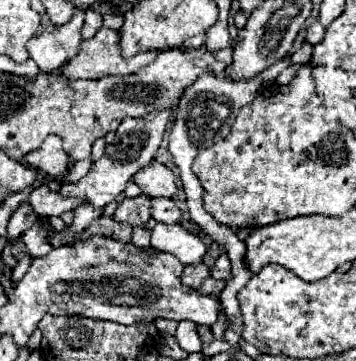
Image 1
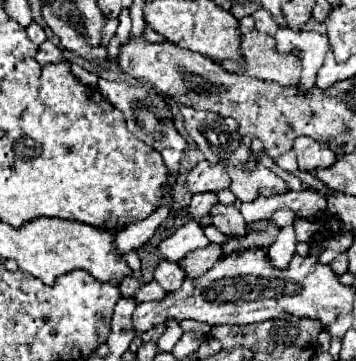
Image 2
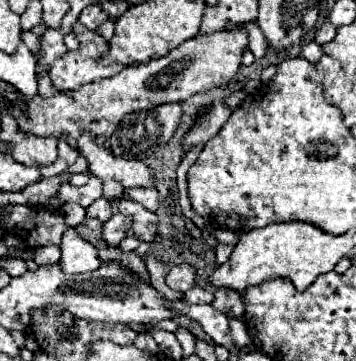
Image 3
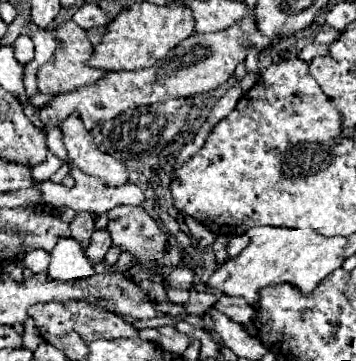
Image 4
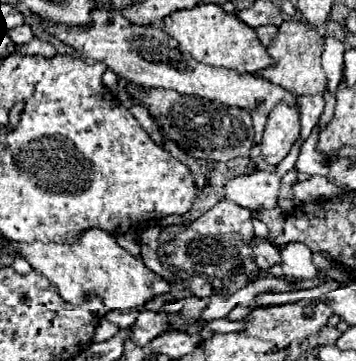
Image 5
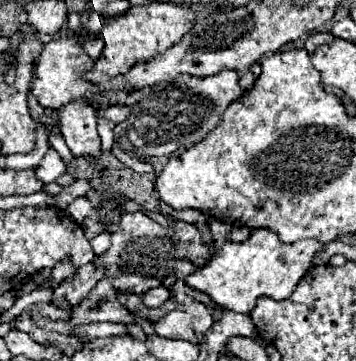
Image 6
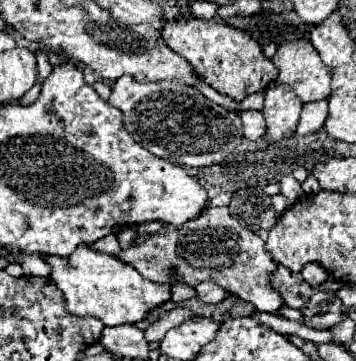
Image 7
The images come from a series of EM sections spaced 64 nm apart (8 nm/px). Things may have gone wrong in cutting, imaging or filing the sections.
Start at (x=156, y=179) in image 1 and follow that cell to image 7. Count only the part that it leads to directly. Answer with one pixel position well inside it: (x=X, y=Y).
(x=281, y=109)

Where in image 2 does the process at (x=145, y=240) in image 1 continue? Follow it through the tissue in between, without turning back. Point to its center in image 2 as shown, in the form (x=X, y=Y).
(x=197, y=262)

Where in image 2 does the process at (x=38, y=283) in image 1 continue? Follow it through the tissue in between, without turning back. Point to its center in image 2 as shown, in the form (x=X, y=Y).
(x=241, y=289)

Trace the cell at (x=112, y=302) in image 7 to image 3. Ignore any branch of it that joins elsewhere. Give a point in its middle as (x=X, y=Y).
(x=295, y=251)

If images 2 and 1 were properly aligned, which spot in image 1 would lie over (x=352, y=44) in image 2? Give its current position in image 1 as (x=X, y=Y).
(x=3, y=44)

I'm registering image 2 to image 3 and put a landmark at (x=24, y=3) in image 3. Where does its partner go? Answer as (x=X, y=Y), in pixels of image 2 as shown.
(x=331, y=3)

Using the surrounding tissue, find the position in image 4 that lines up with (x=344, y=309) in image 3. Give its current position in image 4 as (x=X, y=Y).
(x=351, y=307)

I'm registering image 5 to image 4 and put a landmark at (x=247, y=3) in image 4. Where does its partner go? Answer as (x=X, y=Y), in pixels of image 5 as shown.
(x=109, y=1)

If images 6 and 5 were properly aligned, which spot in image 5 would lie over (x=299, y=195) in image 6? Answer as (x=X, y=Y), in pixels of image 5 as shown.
(x=62, y=204)

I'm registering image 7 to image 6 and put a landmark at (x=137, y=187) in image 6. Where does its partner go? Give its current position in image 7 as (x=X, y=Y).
(x=220, y=178)

